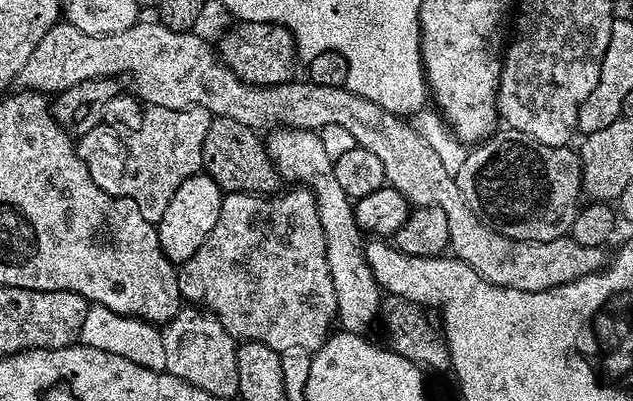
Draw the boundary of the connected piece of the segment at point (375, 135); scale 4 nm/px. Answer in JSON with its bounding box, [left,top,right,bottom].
[16,20,607,292]

